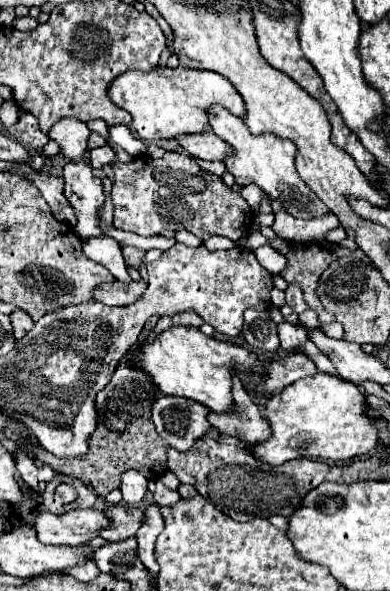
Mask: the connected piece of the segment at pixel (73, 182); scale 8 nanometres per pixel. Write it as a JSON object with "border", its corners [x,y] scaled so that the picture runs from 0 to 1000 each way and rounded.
{"border":[[[172,272],[162,283],[162,306],[167,333],[197,360],[192,398],[213,408],[238,398],[264,398],[249,367],[249,357],[269,340],[259,303],[238,296],[238,286],[223,276]]]}

